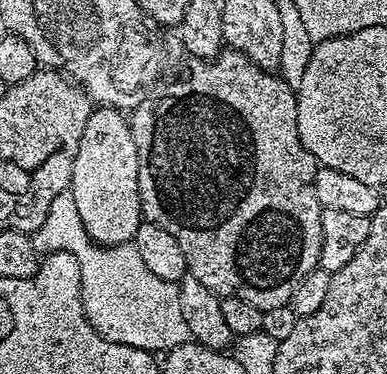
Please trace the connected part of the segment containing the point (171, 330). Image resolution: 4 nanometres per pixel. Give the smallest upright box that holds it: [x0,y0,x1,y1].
[32,191,191,351]

